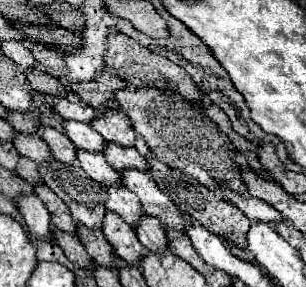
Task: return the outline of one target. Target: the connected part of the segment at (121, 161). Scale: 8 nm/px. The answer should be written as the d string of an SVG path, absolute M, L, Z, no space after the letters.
M105 141L103 155L105 155L105 161L113 169L125 169L125 167L135 167L141 171L147 169L147 159L143 155L139 155L139 151L135 147L121 147L121 145Z

